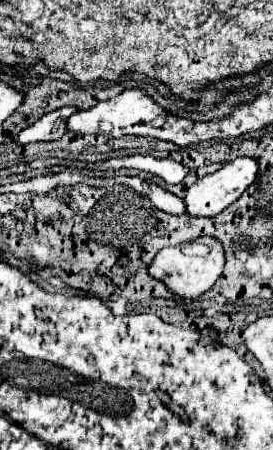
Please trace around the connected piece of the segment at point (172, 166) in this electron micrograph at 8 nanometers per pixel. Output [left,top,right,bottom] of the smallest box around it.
[125,156,189,184]

